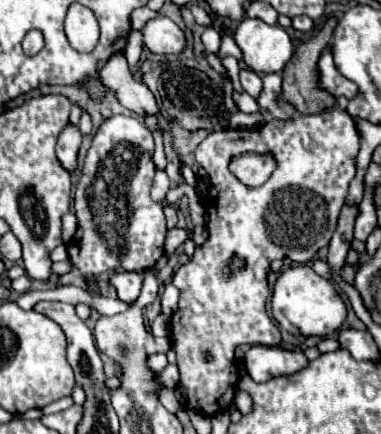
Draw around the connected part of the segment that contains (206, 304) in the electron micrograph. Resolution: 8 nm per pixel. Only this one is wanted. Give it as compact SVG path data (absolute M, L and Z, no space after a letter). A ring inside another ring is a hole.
M330 108L330 110L324 110L322 114L308 114L308 116L296 116L292 120L268 120L266 124L262 124L260 128L256 130L232 130L228 128L228 132L212 132L208 134L200 146L196 148L196 162L208 172L208 180L210 180L210 188L208 188L208 240L202 248L196 248L194 256L176 270L174 274L174 280L172 284L176 288L180 288L180 302L178 302L178 310L174 312L172 316L172 340L174 340L174 350L176 350L176 356L178 356L178 370L180 370L180 386L184 388L186 392L186 408L190 410L196 410L196 412L202 412L206 416L214 416L218 412L224 412L230 404L232 404L232 398L234 398L234 390L236 390L236 384L238 384L238 378L236 378L236 370L234 370L234 350L236 346L240 344L250 344L250 346L256 346L256 344L262 344L262 346L280 346L280 330L274 326L274 322L268 318L266 314L266 298L268 298L268 280L266 280L266 274L268 274L268 266L274 258L290 258L294 262L300 262L300 264L306 264L310 262L318 250L322 246L326 246L332 238L332 232L336 230L336 222L338 222L338 210L342 208L344 204L344 198L346 198L346 192L348 192L348 184L350 180L354 178L356 174L356 156L358 156L358 150L360 150L360 132L358 132L358 126L356 126L356 120L346 112L346 110L340 110L340 108ZM246 152L268 152L270 156L274 156L276 160L276 170L272 172L272 176L266 180L266 184L258 186L258 188L250 188L246 184L242 184L238 178L234 178L234 174L230 172L228 164L232 158L240 156L240 154L246 154ZM238 256L240 260L244 260L244 264L240 268L232 266L232 258Z

